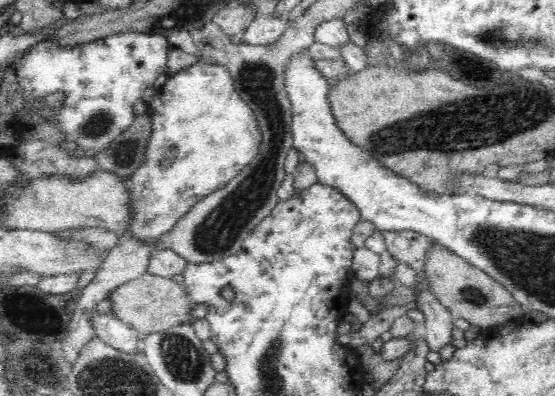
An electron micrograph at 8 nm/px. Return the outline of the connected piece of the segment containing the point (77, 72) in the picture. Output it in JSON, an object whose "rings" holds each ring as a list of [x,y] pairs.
{"rings":[[[123,32],[75,47],[54,47],[48,41],[41,40],[25,52],[21,65],[17,67],[17,81],[25,103],[41,101],[45,95],[61,91],[65,95],[61,110],[44,110],[40,115],[46,119],[56,119],[67,135],[67,141],[74,141],[85,150],[85,156],[93,157],[105,151],[117,136],[131,127],[135,119],[135,102],[142,97],[145,89],[154,85],[159,75],[166,74],[172,48],[166,35],[148,32]]]}

